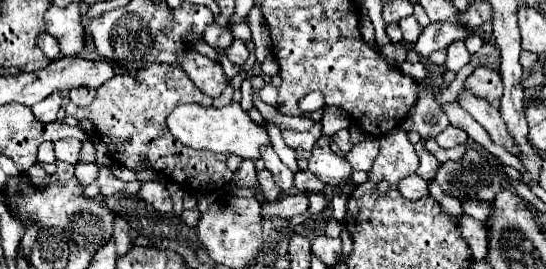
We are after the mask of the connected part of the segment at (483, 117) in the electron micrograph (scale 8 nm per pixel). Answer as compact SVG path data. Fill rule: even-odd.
M460 93L462 95L462 103L460 107L464 107L490 135L490 139L496 143L496 145L502 145L508 153L516 155L516 157L522 157L518 145L514 143L514 137L510 135L506 123L502 121L500 117L500 111L494 109L488 101L482 101L478 97L474 97L472 93Z

